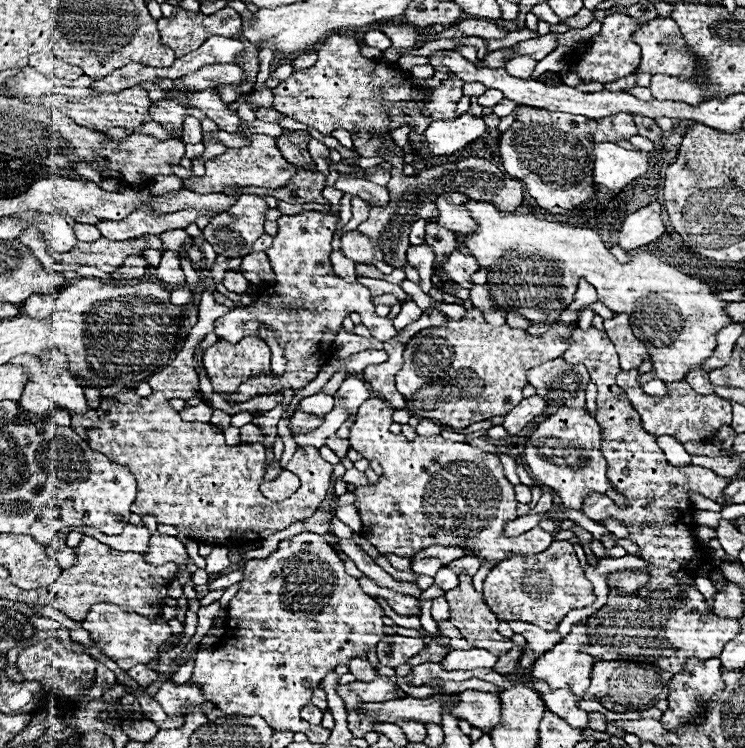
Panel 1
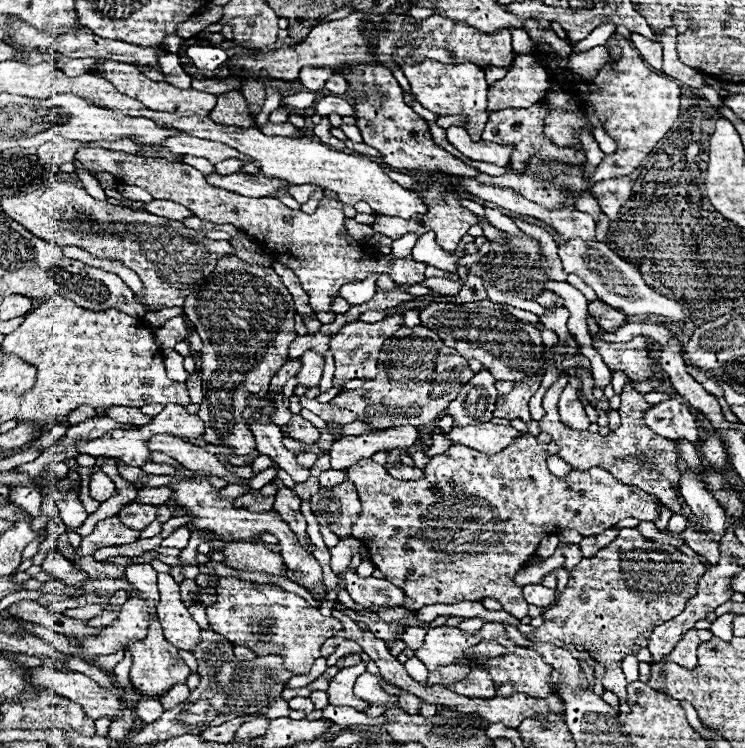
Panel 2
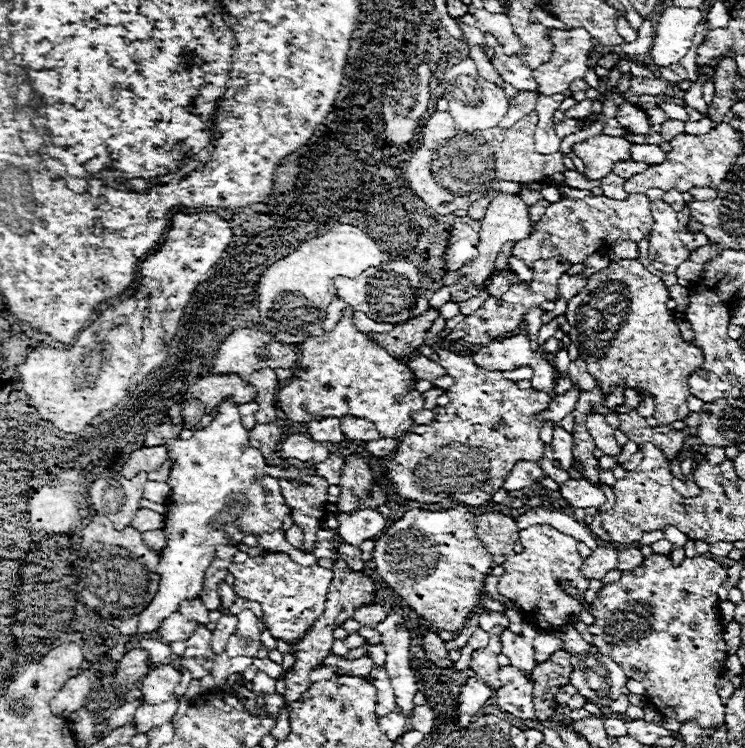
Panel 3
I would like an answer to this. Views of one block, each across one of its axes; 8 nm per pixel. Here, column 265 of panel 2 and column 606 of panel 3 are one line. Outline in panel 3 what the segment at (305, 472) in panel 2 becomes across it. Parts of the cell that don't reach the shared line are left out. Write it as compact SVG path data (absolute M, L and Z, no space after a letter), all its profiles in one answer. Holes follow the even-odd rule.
M590 412L586 418L586 426L594 438L596 448L600 448L604 454L608 456L616 456L622 452L622 448L616 444L614 440L614 428L610 428L604 420L604 414L598 412Z

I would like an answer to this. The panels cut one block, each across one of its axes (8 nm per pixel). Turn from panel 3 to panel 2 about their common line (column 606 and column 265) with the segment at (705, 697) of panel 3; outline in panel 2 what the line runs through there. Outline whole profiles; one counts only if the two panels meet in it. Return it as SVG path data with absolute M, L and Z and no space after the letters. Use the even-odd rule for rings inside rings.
M226 576L218 580L216 586L218 592L218 600L216 604L206 608L206 618L208 624L214 632L226 636L232 644L238 646L246 646L250 648L256 656L268 656L268 654L280 654L284 658L284 668L290 670L294 676L300 674L308 674L314 660L320 658L320 648L328 638L334 638L340 630L342 630L342 622L332 618L332 616L322 616L318 608L310 606L302 596L294 594L294 592L286 592L276 584L252 584L252 582L244 582L240 578L234 576Z

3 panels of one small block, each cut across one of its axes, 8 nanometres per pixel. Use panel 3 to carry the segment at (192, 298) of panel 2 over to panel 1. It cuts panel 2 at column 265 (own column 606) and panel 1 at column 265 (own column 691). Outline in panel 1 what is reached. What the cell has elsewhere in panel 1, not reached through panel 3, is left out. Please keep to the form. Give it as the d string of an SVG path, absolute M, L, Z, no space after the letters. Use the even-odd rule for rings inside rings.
M244 336L238 344L230 344L226 340L216 340L210 348L204 350L204 368L206 374L212 382L214 392L222 394L224 400L228 400L230 404L234 404L230 400L230 396L236 392L236 388L246 382L248 378L256 376L256 374L270 374L270 348L266 346L266 342L258 336Z

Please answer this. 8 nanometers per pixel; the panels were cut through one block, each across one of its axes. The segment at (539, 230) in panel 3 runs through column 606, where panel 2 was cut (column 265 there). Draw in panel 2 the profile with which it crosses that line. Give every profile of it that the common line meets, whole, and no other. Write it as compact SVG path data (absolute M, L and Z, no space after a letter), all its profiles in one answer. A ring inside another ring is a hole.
M88 146L78 148L74 160L78 160L82 164L82 168L86 168L94 174L108 172L108 174L114 174L116 180L124 180L124 184L128 184L128 186L140 186L140 188L148 190L156 200L172 200L176 204L182 204L188 210L192 210L200 220L206 220L212 224L234 224L240 232L252 236L258 244L272 250L276 254L276 260L286 264L286 266L290 266L294 260L296 262L296 276L298 276L302 288L306 290L306 294L310 296L310 306L314 312L332 312L332 296L338 294L342 284L352 282L352 280L364 280L376 272L378 274L390 274L394 282L410 284L410 286L414 286L426 278L424 276L424 270L426 270L424 262L414 262L412 256L396 260L396 258L392 258L392 254L388 254L388 256L376 254L376 252L364 248L354 238L350 238L344 230L346 216L342 214L342 204L334 202L330 198L322 198L320 206L314 214L304 214L302 210L290 210L278 198L248 198L248 196L242 196L236 192L214 188L204 180L204 176L196 168L182 164L182 162L168 162L164 158L140 158L140 156L126 154L126 152L114 152L114 150L106 150L106 148L88 148Z

